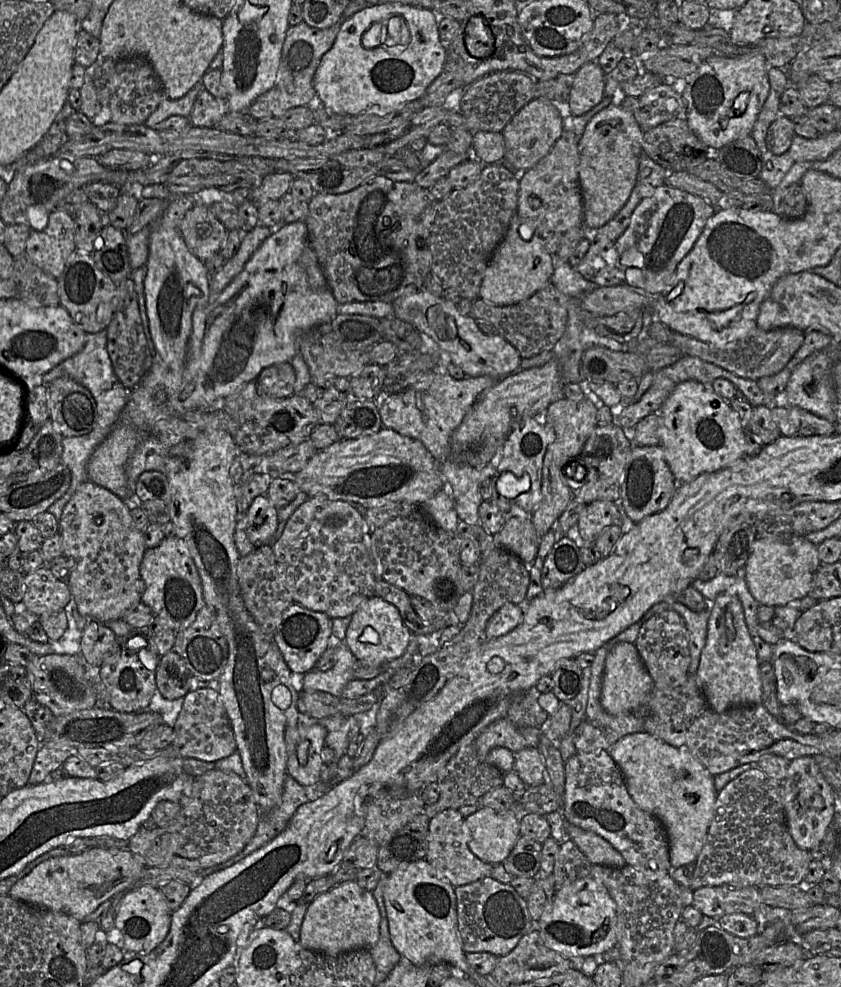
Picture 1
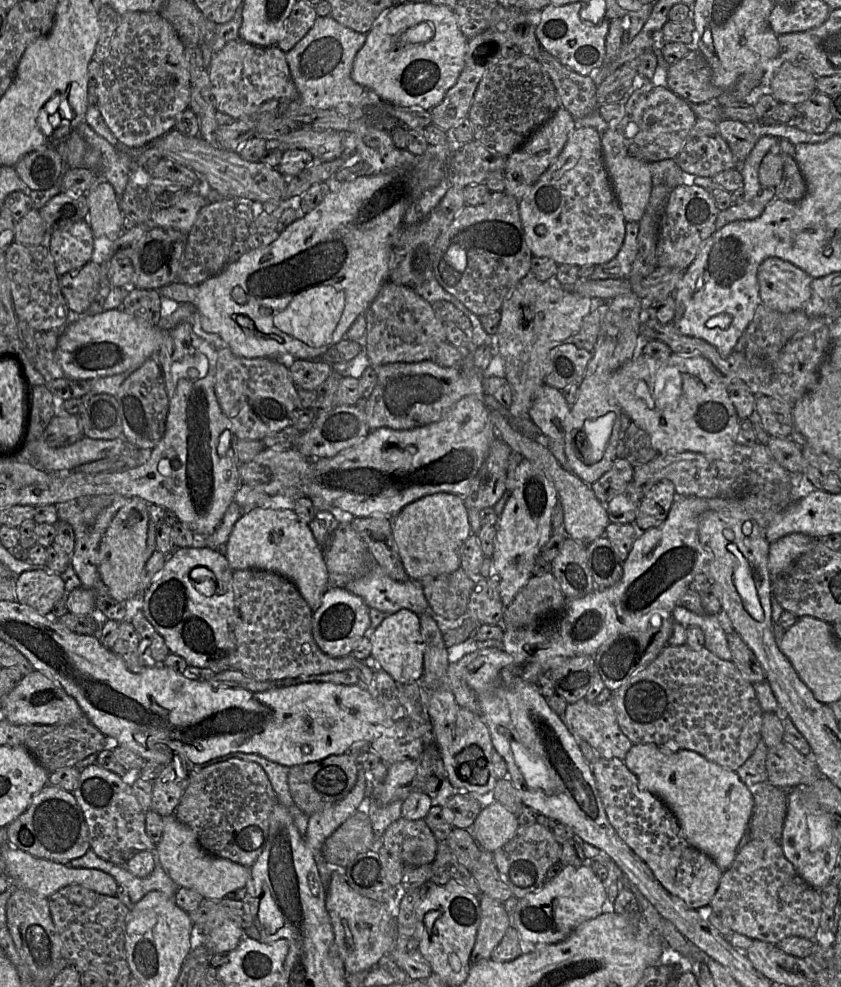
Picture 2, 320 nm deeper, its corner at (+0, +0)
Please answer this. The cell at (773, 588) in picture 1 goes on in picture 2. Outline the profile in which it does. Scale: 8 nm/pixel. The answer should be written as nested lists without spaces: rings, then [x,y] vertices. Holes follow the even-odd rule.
[[[792,533],[770,543],[768,568],[772,583],[779,574],[811,548],[814,540],[816,539],[802,533]]]

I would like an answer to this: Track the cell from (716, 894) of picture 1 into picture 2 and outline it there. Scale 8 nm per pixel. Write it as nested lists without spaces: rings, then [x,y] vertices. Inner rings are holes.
[[[749,840],[741,847],[733,864],[722,873],[709,907],[733,932],[774,945],[792,936],[814,940],[823,909],[819,890],[800,877],[785,857],[780,840]]]

